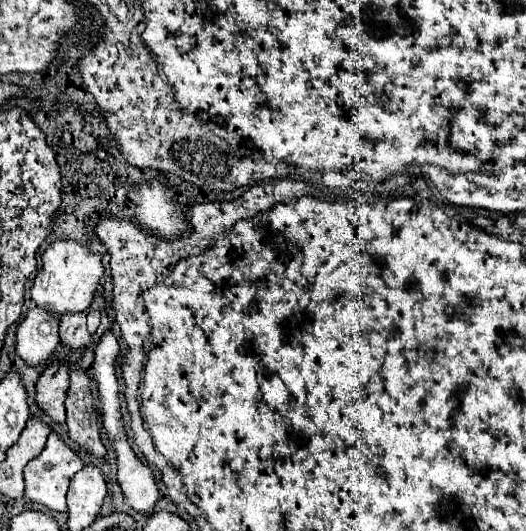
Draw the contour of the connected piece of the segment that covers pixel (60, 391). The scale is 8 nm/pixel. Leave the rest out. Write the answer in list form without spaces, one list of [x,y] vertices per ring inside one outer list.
[[[54,361],[36,383],[36,403],[58,423],[64,423],[64,399],[70,383],[70,363]]]

